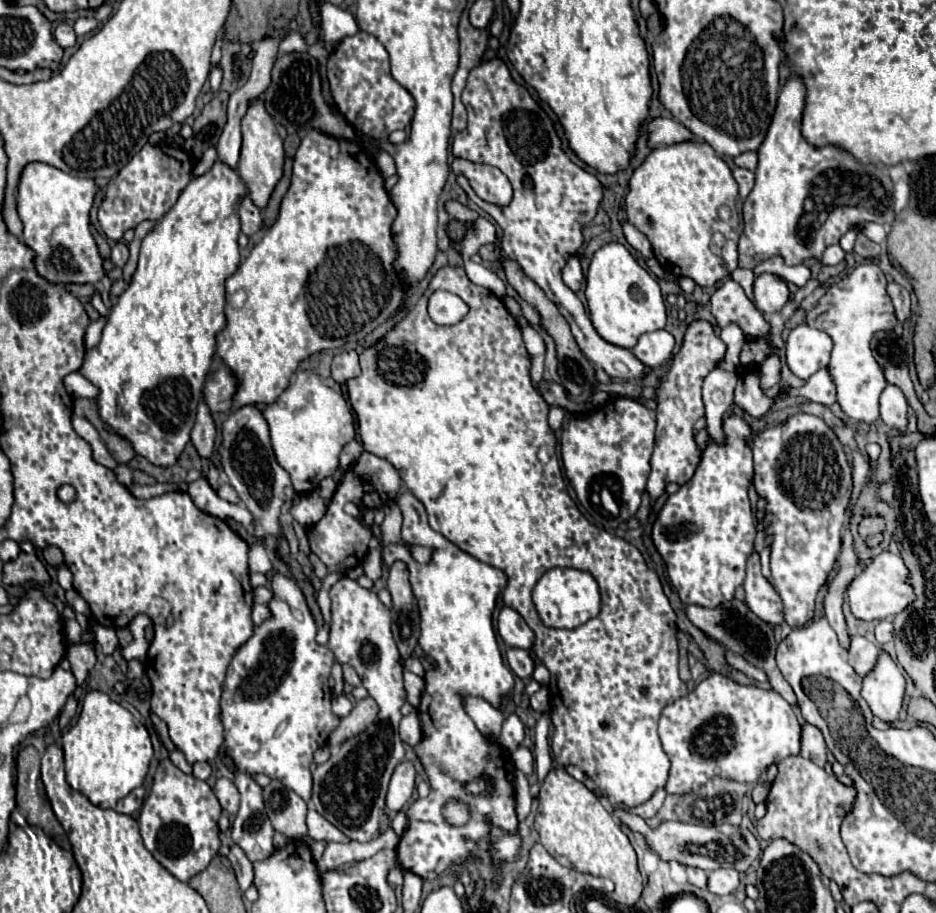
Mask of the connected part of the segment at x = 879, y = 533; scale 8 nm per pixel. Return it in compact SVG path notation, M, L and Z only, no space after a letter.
M865 517L865 519L861 521L861 525L859 525L859 533L865 537L865 541L867 541L869 545L881 543L881 539L883 539L883 529L885 529L885 523L883 523L883 519L879 519L879 517Z

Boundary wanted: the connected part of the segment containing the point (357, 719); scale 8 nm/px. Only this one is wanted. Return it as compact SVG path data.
M367 697L363 701L357 701L355 707L353 707L353 711L347 717L343 717L341 723L329 735L329 745L341 745L351 735L359 735L359 731L363 731L363 727L367 727L367 723L375 721L377 711L379 709L377 709L375 699Z

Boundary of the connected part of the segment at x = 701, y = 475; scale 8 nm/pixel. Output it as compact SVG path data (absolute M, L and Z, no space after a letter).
M731 413L723 419L723 433L727 441L723 445L715 441L707 441L701 461L697 465L695 475L679 485L677 493L669 495L665 505L661 507L655 523L653 523L653 545L663 557L667 565L669 579L677 589L681 601L685 605L701 605L715 609L733 599L733 593L745 581L745 563L753 553L755 541L755 525L751 515L751 503L747 497L747 489L753 479L752 451L749 449L749 439L753 437L753 429L747 419Z

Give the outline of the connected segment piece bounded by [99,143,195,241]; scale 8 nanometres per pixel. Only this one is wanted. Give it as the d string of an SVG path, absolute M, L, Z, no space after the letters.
M147 143L105 187L105 197L99 205L99 225L103 233L121 241L123 233L135 229L143 221L159 221L179 197L179 191L191 181L193 157L183 149Z

